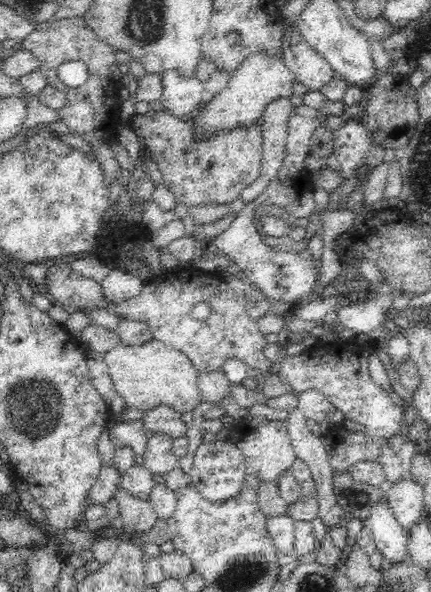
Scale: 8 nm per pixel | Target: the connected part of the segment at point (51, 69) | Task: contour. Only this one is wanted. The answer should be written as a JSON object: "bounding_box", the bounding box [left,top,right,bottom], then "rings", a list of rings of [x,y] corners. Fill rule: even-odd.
{"bounding_box":[21,17,121,187],"rings":[[[68,17],[63,20],[38,23],[34,32],[28,35],[22,42],[21,48],[30,51],[40,61],[39,71],[50,86],[61,90],[67,101],[57,114],[62,122],[69,128],[72,135],[80,136],[90,144],[95,157],[101,162],[103,168],[104,184],[110,187],[114,180],[120,176],[120,164],[110,147],[114,140],[114,129],[121,124],[118,117],[120,104],[113,105],[108,100],[114,100],[118,90],[110,90],[110,66],[115,62],[116,50],[103,40],[100,40],[92,29],[86,27],[83,17]],[[80,60],[88,67],[88,80],[82,86],[72,88],[60,82],[58,69],[64,62]]]}

